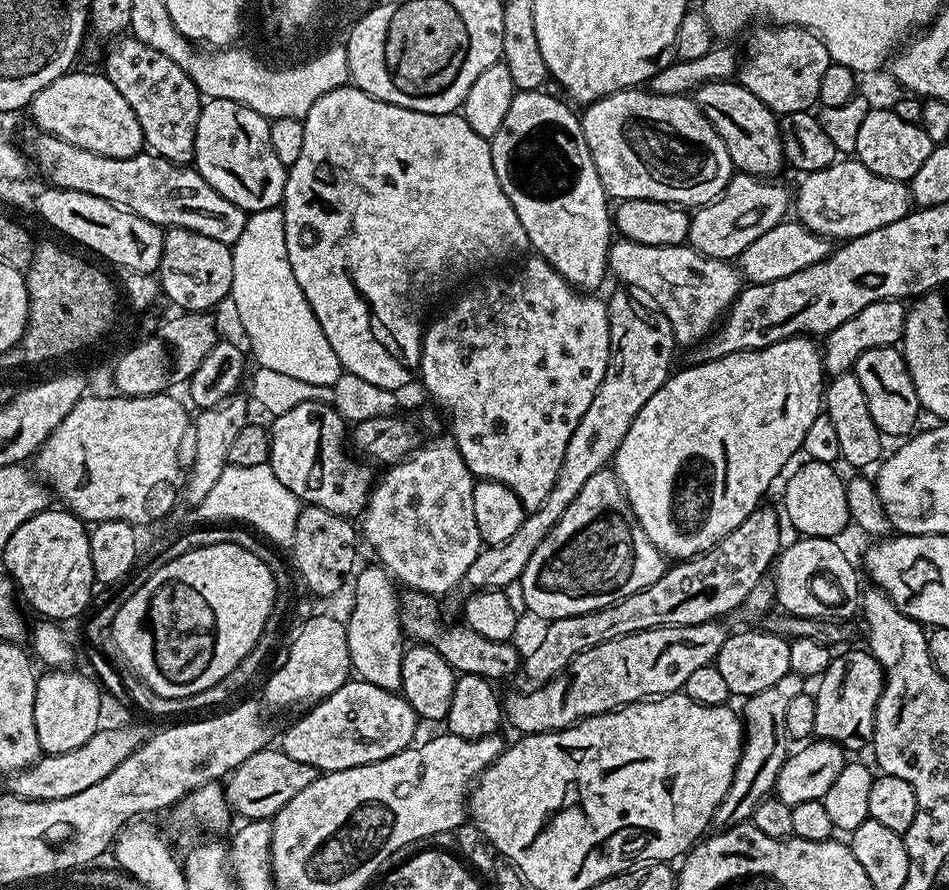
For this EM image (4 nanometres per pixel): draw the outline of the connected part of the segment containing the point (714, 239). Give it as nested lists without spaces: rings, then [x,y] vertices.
[[[743,174],[733,175],[724,193],[708,204],[701,204],[691,213],[692,221],[686,241],[687,247],[715,260],[735,261],[766,230],[774,230],[789,215],[790,192],[771,179]]]

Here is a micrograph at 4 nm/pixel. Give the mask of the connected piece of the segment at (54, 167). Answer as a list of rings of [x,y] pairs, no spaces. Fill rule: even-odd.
[[[40,134],[37,137],[36,158],[45,178],[48,179],[47,183],[53,188],[69,188],[82,194],[94,194],[94,198],[102,198],[119,208],[125,208],[127,212],[138,214],[165,230],[194,230],[198,234],[206,234],[206,238],[214,238],[214,242],[222,242],[229,246],[236,243],[238,234],[242,234],[246,226],[249,213],[234,206],[234,202],[222,198],[222,194],[218,194],[218,190],[214,190],[214,186],[210,186],[210,182],[206,182],[206,178],[202,178],[195,167],[175,164],[155,154],[139,154],[126,158],[103,157],[102,154],[94,154],[90,150],[82,150],[70,142],[59,140],[57,136]]]

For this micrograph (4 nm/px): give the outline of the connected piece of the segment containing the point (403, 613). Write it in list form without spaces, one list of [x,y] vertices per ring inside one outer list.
[[[405,591],[399,597],[400,601],[400,627],[404,630],[405,637],[413,641],[429,644],[458,674],[478,674],[487,680],[499,682],[506,676],[512,676],[521,671],[522,652],[515,648],[515,643],[507,640],[491,640],[482,638],[474,629],[457,622],[452,629],[440,621],[440,608],[435,595],[424,592]]]

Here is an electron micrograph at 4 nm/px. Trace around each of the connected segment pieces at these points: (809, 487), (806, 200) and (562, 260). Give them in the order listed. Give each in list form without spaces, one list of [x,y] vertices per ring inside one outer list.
[[[805,459],[804,464],[797,463],[791,469],[792,477],[784,484],[783,515],[792,523],[792,528],[801,537],[836,538],[851,521],[850,509],[846,502],[845,477],[836,473],[836,464],[827,464],[817,460]]]
[[[855,158],[841,159],[826,170],[807,173],[801,180],[804,181],[801,182],[800,189],[794,192],[795,219],[814,234],[827,236],[833,242],[853,240],[862,234],[870,234],[870,230],[882,230],[882,226],[898,222],[898,218],[902,218],[913,207],[912,194],[905,181],[882,178]]]
[[[548,90],[517,92],[510,102],[510,110],[506,110],[506,118],[502,118],[502,126],[498,126],[498,134],[490,138],[494,174],[506,198],[510,198],[510,206],[514,206],[518,222],[522,222],[522,230],[526,230],[531,251],[554,266],[573,288],[596,290],[592,288],[598,287],[604,276],[609,275],[608,249],[614,239],[614,216],[610,211],[610,197],[598,178],[590,146],[586,146],[580,116],[572,113],[567,108],[569,105],[557,96],[551,96]]]

